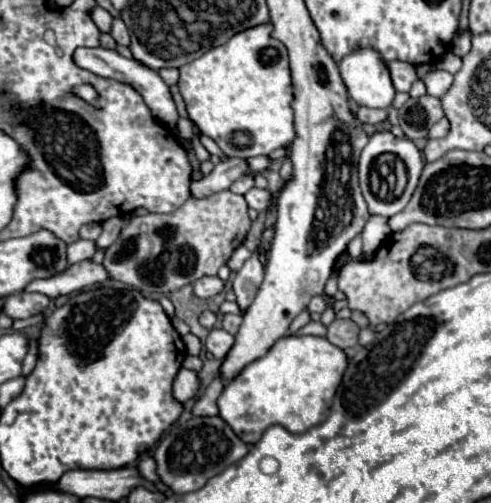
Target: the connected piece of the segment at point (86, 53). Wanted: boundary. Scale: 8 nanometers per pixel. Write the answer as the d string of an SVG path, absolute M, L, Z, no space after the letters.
M78 47L72 55L74 63L98 77L108 77L108 79L116 79L120 83L128 83L132 85L144 99L144 103L150 107L152 115L162 121L166 127L174 129L176 127L176 121L178 121L178 111L176 111L176 105L174 105L174 99L172 99L172 93L170 93L170 87L160 79L160 75L154 71L154 69L148 69L144 65L140 65L138 61L134 59L126 59L122 57L118 51L114 49L104 49L104 47Z

